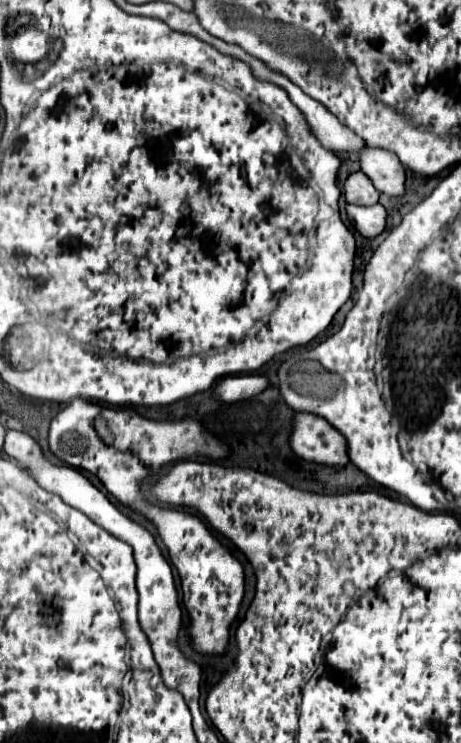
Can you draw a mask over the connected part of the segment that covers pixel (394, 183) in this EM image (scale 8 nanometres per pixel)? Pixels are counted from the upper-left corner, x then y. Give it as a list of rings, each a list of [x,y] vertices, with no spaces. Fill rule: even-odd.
[[[364,147],[358,155],[360,169],[370,177],[370,181],[380,193],[388,197],[398,197],[404,193],[406,171],[394,153],[386,149]]]

